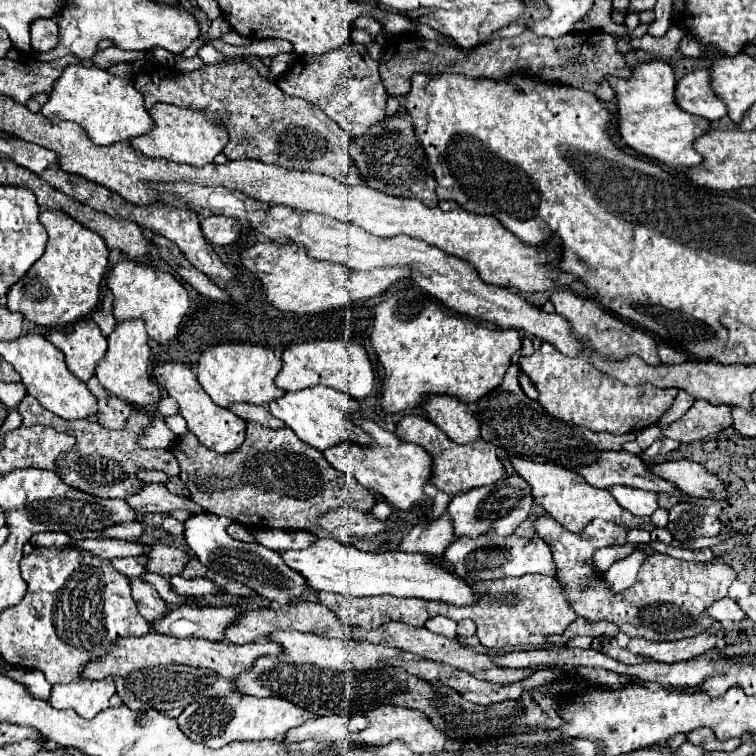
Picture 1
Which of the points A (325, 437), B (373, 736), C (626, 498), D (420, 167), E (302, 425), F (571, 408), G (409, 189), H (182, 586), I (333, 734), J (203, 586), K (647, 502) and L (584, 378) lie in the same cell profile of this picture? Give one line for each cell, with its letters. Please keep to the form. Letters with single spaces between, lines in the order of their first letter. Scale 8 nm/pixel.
A E
B
C K
D G
F L
H J
I

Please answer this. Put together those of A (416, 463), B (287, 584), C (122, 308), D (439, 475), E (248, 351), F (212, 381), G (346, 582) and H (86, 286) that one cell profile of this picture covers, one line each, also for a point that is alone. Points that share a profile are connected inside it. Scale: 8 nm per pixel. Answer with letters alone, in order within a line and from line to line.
A
B
C
D
E F
G
H

